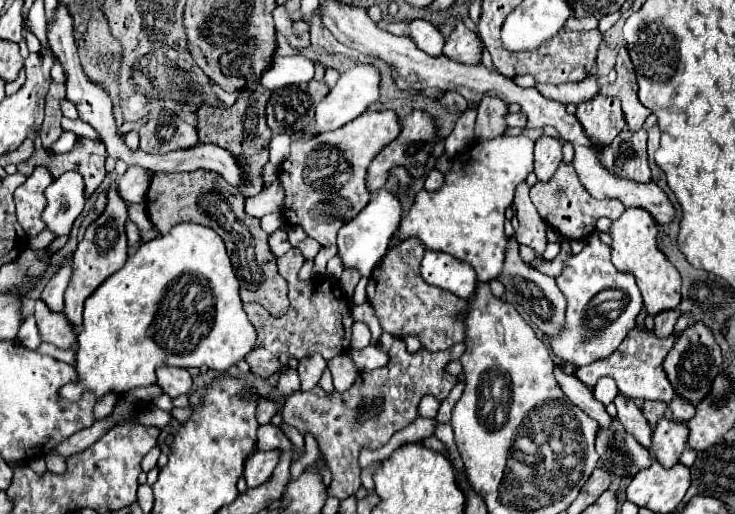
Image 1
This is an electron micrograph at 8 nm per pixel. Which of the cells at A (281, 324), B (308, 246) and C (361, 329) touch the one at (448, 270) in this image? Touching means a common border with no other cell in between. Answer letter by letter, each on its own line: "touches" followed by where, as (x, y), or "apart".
A: apart
B: apart
C: apart

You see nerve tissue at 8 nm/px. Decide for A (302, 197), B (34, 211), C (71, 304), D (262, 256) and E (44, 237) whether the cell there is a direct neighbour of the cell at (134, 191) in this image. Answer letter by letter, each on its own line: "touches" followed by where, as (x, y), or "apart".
A: apart
B: apart
C: touches (120, 194)
D: touches (147, 188)
E: apart

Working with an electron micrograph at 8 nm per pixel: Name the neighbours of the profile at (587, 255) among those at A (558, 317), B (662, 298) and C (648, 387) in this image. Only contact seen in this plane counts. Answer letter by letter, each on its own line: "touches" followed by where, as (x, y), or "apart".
A: touches (565, 310)
B: touches (630, 272)
C: touches (611, 352)

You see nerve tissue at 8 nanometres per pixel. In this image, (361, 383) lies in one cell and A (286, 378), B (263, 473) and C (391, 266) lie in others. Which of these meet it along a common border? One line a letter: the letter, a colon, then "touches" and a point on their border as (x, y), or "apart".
A: touches (292, 393)
B: apart
C: touches (442, 349)

